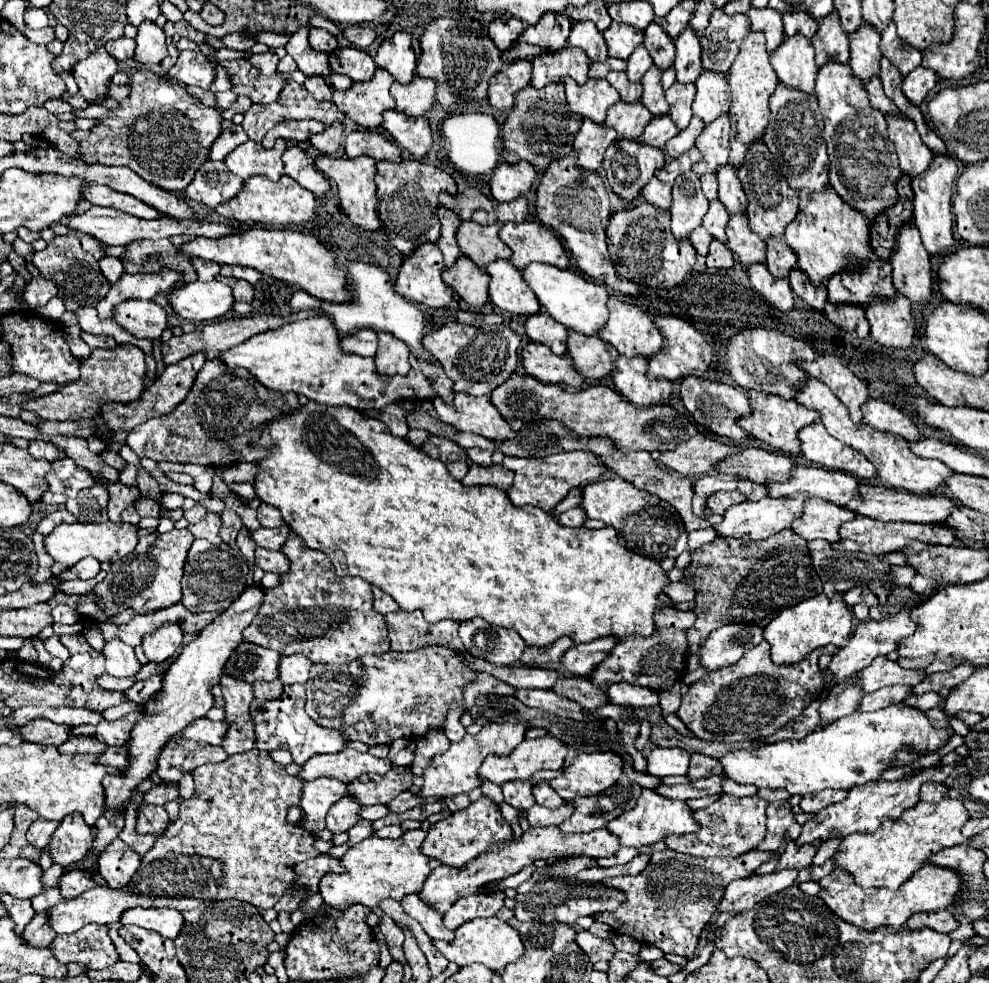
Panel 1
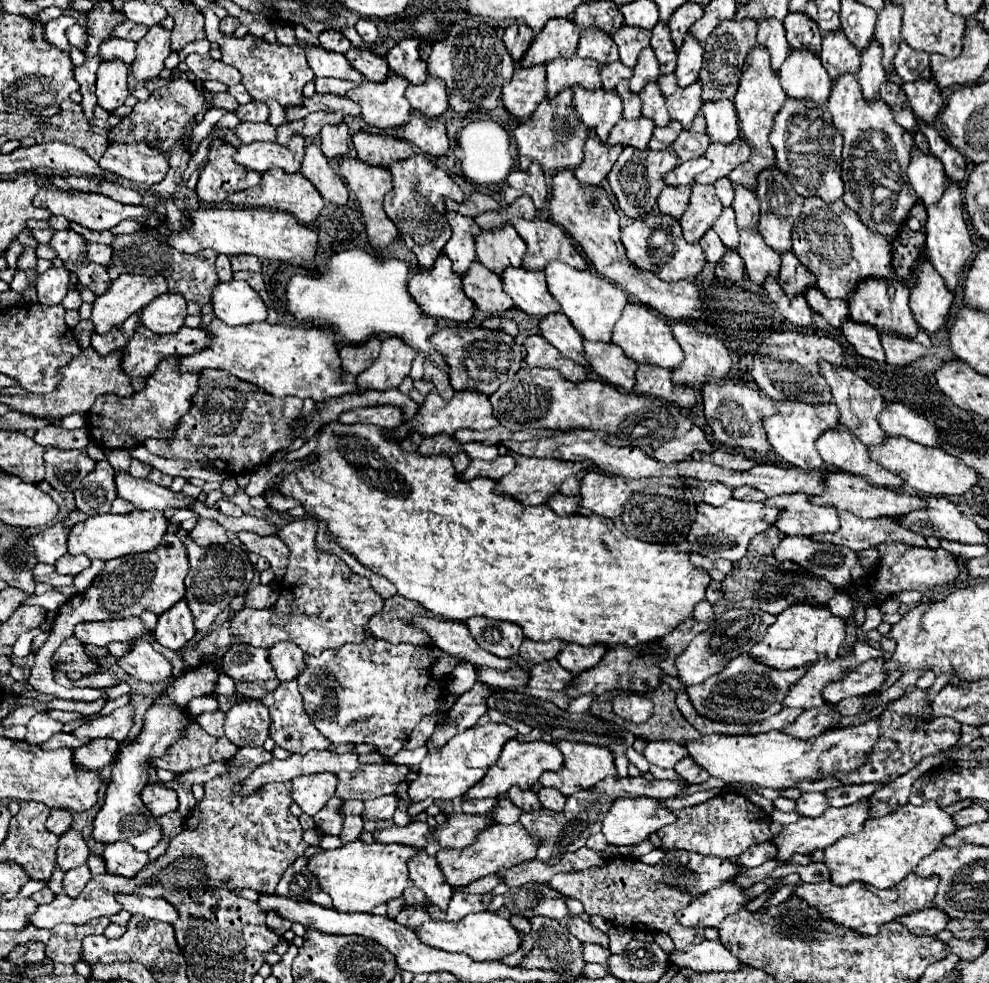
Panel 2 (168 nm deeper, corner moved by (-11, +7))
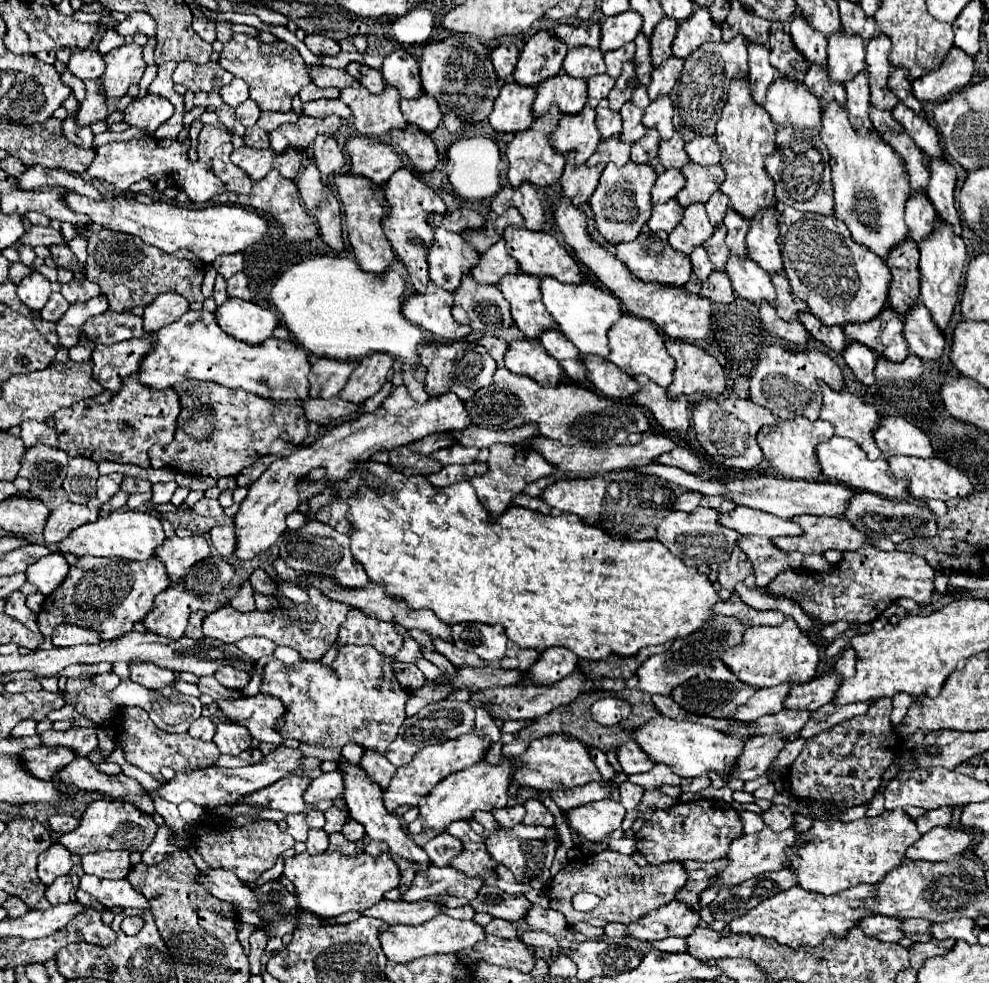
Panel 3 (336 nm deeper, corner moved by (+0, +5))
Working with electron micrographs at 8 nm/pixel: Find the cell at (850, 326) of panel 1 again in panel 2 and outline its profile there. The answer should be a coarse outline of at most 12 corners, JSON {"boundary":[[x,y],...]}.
{"boundary":[[848,316],[842,332],[860,356],[884,362],[876,328]]}

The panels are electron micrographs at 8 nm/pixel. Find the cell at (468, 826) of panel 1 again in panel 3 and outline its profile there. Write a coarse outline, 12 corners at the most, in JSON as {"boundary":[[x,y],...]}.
{"boundary":[[349,820],[341,828],[347,840],[359,842],[365,830],[359,822]]}

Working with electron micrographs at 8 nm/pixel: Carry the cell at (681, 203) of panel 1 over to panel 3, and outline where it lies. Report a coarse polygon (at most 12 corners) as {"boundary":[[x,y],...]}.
{"boundary":[[691,204],[677,230],[673,250],[691,254],[713,236],[703,204]]}

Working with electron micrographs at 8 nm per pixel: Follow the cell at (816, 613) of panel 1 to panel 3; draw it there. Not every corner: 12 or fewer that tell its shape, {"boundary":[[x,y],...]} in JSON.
{"boundary":[[785,618],[721,654],[747,686],[809,682],[817,644]]}

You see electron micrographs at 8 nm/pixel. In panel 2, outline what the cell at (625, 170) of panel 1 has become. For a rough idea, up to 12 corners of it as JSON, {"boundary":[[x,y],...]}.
{"boundary":[[624,148],[608,182],[630,218],[656,208],[668,150]]}

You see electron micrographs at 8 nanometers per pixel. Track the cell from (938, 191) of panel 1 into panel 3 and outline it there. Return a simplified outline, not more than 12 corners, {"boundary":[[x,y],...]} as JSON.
{"boundary":[[945,222],[921,246],[921,296],[947,330],[967,250]]}

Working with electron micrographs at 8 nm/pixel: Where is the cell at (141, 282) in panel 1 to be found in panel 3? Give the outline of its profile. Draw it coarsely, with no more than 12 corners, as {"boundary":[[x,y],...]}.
{"boundary":[[103,294],[71,304],[55,322],[61,348],[75,346],[81,324],[103,314],[109,302]]}

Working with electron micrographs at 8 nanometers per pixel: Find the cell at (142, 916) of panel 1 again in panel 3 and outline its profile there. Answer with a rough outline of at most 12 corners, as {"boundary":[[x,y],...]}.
{"boundary":[[83,874],[79,888],[105,908],[149,908],[127,880]]}

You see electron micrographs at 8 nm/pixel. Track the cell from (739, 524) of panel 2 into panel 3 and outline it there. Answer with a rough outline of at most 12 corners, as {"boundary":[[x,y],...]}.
{"boundary":[[713,508],[671,512],[657,540],[689,566],[725,562],[739,536]]}

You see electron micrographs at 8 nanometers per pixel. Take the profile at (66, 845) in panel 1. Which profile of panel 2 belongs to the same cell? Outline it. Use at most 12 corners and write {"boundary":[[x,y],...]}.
{"boundary":[[82,832],[60,836],[56,864],[66,872],[90,856]]}

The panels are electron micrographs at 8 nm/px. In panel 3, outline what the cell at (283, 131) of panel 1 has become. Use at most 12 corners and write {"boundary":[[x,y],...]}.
{"boundary":[[311,118],[269,133],[270,148],[307,150],[319,134],[335,136],[341,118]]}

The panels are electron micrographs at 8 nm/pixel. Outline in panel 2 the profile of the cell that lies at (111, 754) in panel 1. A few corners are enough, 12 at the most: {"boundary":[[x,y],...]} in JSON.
{"boundary":[[92,740],[74,750],[74,762],[100,770],[114,760],[120,742]]}

